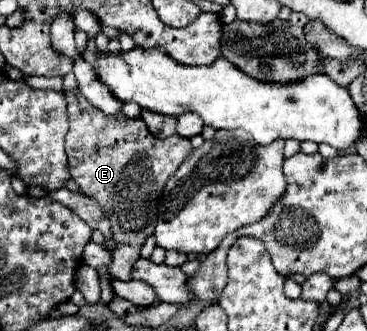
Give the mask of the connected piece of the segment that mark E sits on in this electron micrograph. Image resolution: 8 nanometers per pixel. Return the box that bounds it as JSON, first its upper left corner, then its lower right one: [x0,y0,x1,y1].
[65,96,193,282]

